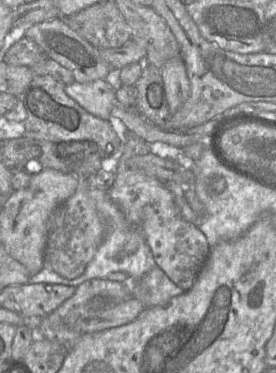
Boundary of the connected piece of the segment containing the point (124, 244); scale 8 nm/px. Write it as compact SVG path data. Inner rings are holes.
M90 182L90 196L96 204L96 209L105 226L105 236L93 259L87 265L83 274L75 279L67 279L49 268L43 268L39 273L32 275L29 284L55 283L77 287L89 279L107 279L114 272L125 272L130 281L136 281L143 277L153 267L157 266L151 249L144 236L133 229L126 220L120 208L110 199L107 191L92 185Z

